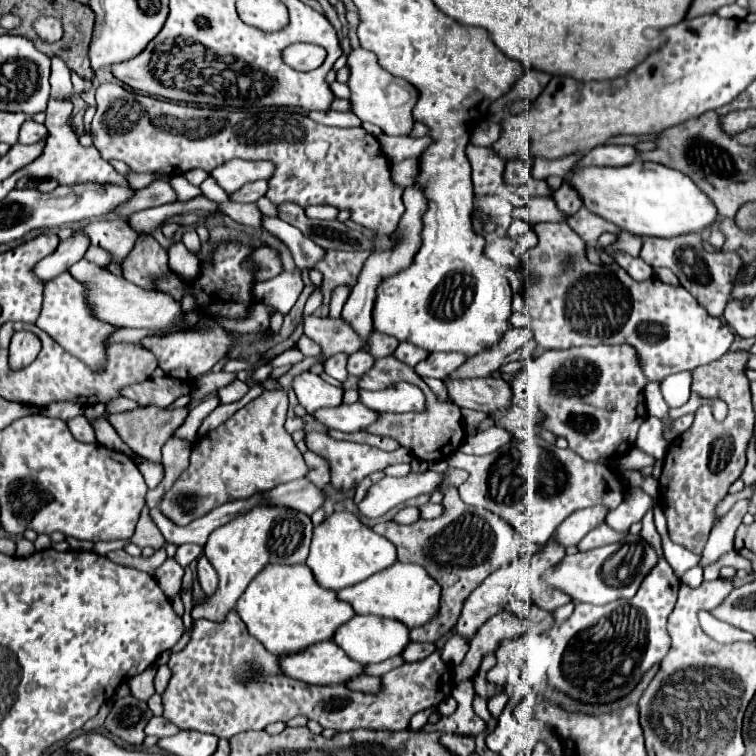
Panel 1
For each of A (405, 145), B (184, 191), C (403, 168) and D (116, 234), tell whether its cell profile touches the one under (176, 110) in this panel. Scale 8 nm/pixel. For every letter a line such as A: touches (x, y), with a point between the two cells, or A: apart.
A: touches (383, 149)
B: touches (176, 175)
C: touches (393, 177)
D: apart

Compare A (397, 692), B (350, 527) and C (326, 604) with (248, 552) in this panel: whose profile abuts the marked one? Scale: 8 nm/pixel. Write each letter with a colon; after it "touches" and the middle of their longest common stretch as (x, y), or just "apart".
A: touches (214, 620)
B: touches (309, 545)
C: touches (260, 572)

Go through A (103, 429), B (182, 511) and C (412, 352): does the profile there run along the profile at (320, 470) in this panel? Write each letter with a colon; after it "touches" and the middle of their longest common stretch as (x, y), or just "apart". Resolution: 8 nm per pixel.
A: apart
B: touches (305, 464)
C: apart

